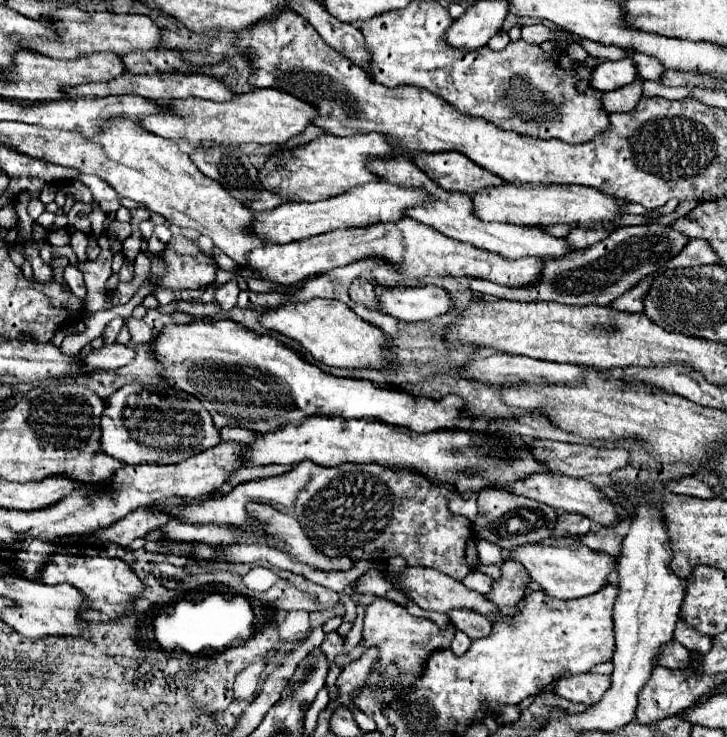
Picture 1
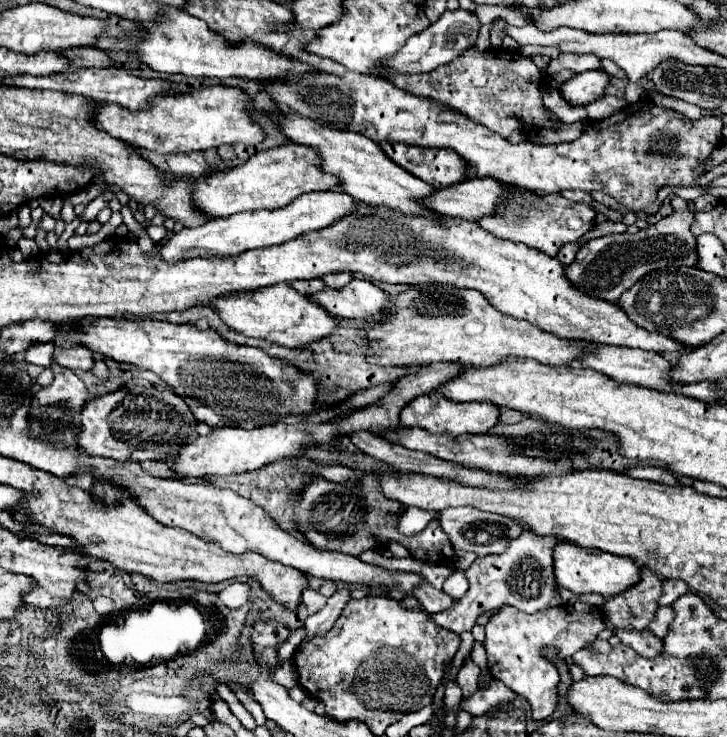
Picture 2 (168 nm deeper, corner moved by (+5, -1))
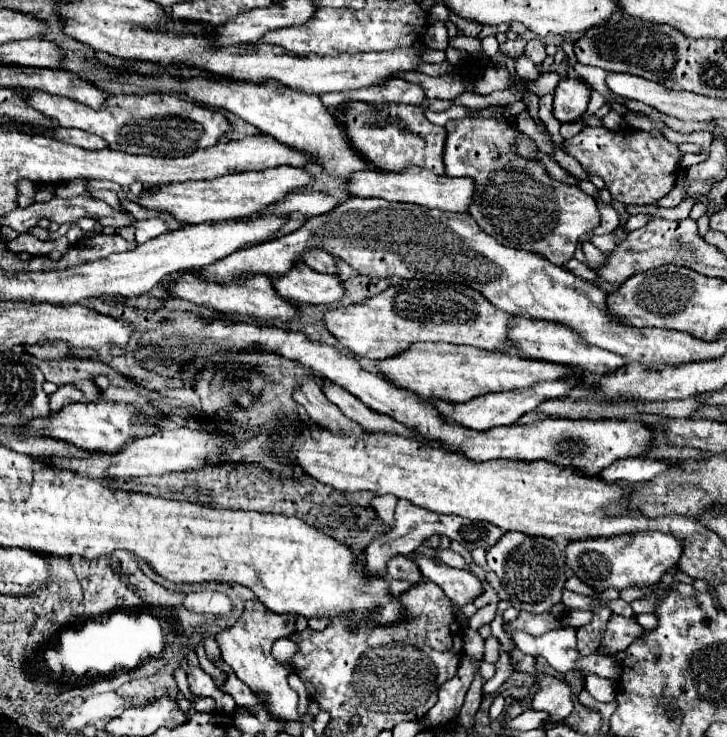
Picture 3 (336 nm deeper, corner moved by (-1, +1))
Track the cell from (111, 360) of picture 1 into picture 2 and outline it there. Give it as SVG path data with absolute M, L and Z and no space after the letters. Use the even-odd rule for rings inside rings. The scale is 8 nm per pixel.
M56 346L52 352L52 360L58 362L60 366L70 368L70 370L90 370L94 366L92 352L88 352L82 346L74 346L74 348Z

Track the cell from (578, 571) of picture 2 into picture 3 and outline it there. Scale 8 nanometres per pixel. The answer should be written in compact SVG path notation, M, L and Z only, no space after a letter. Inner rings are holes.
M662 532L648 534L628 534L628 538L616 540L588 540L588 542L570 542L566 546L566 564L568 570L580 578L590 588L602 592L614 588L618 592L630 586L652 586L658 584L662 574L670 570L682 554L682 546L674 536Z

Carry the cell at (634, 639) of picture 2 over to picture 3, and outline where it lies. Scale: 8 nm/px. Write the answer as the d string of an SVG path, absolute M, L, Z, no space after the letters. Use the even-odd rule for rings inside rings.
M612 614L608 628L602 634L602 644L610 652L618 652L618 650L626 650L634 640L642 638L644 634L646 634L646 630L634 618L620 618L620 616Z

